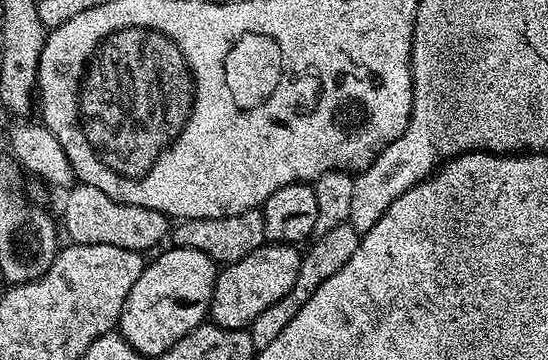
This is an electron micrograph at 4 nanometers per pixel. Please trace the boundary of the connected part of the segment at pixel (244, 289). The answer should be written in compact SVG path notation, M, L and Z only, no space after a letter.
M266 243L251 251L251 255L243 255L243 259L224 266L217 274L209 304L212 324L228 329L248 329L271 303L279 303L279 299L291 291L295 275L299 275L302 254L293 249L296 248L289 243Z

